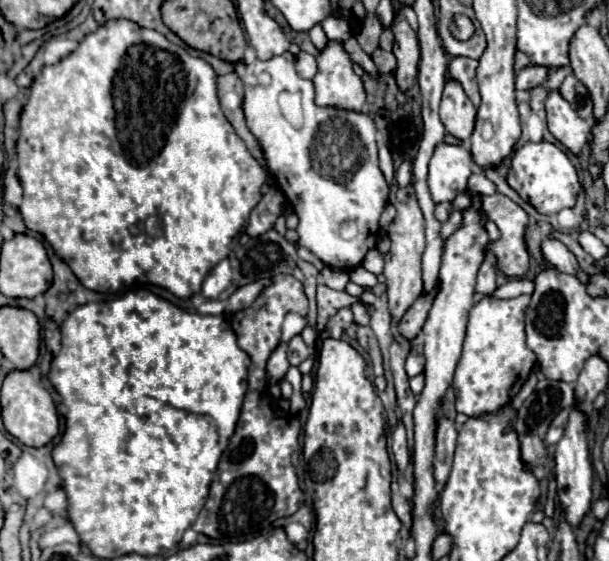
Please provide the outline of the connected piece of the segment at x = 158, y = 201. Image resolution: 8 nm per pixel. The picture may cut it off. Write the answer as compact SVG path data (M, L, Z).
M125 19L107 21L97 31L89 33L71 55L61 59L57 65L43 67L41 75L33 83L31 97L21 113L21 137L17 145L17 157L19 179L25 193L19 211L27 229L41 233L55 249L55 253L73 269L77 279L87 289L99 293L117 293L129 289L131 285L137 285L137 267L143 271L143 277L149 283L169 289L179 299L187 299L193 293L199 293L205 275L229 255L231 239L245 229L251 209L261 199L261 185L265 183L265 171L251 157L241 137L237 137L233 125L229 125L227 117L221 113L217 97L217 75L213 67L201 57L189 55L183 47L165 39L165 35L151 29L141 29L137 23Z

